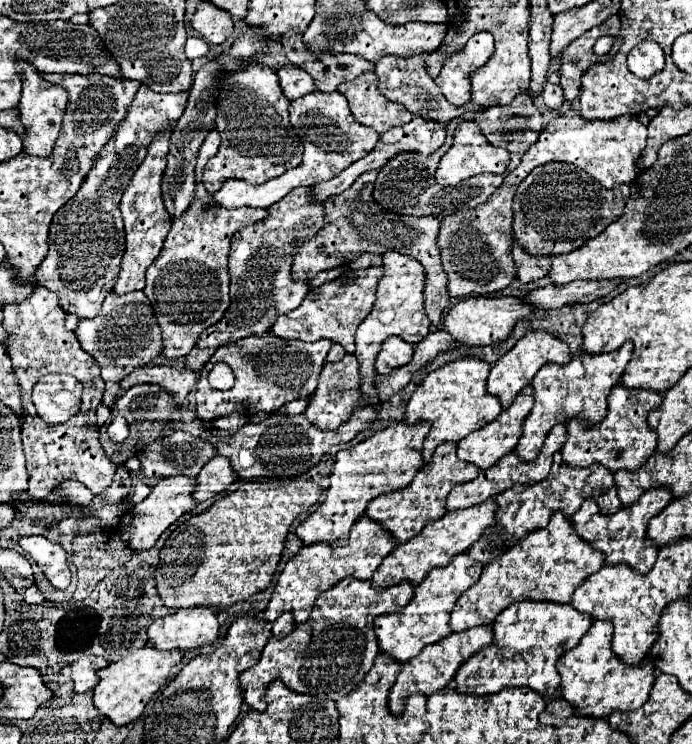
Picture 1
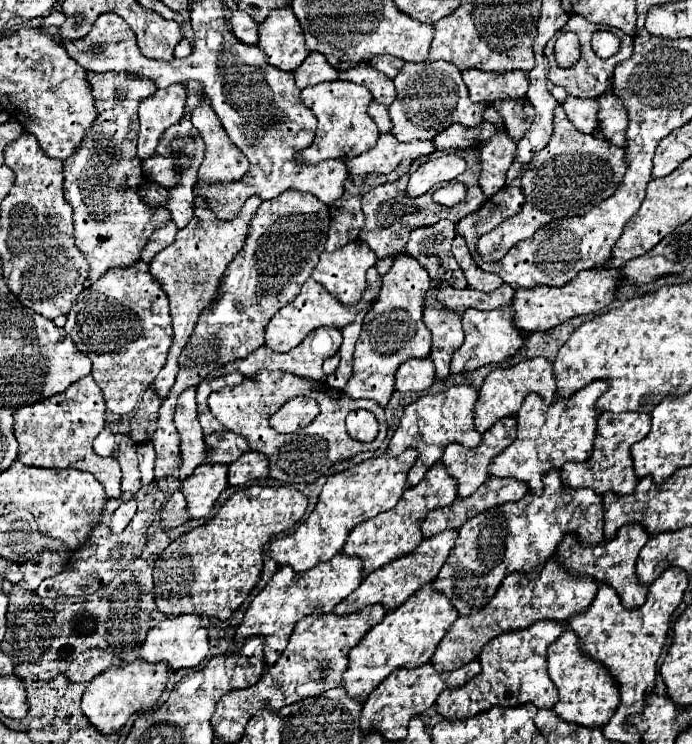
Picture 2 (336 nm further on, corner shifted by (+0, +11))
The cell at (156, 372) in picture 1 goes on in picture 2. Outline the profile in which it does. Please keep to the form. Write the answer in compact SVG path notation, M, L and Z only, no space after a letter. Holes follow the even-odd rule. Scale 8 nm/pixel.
M186 389L178 397L174 425L182 439L182 465L178 469L178 477L184 479L192 475L192 471L204 463L204 433L200 429L198 417L196 417L196 389Z

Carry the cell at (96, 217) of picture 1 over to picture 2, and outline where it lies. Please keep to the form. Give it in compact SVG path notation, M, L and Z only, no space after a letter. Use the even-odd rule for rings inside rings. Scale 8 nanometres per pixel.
M88 73L88 81L94 91L98 115L82 145L74 151L70 159L64 161L64 199L74 209L74 241L88 261L88 283L92 283L98 281L98 277L102 277L102 273L112 267L126 267L138 261L148 237L156 227L170 219L170 213L164 207L154 209L146 205L136 191L142 177L140 159L136 157L138 105L144 97L150 97L156 91L156 85L150 79L130 73Z

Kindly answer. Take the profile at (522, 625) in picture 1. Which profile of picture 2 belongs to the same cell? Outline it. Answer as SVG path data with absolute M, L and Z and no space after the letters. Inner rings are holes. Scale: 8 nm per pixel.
M536 621L530 625L530 629L506 631L490 639L480 651L482 671L478 677L472 677L458 689L444 689L436 701L438 713L446 719L466 719L470 715L488 711L494 705L510 707L522 703L534 703L538 709L552 709L558 701L558 691L546 671L546 651L550 643L554 643L556 637L568 629L568 623L562 621Z

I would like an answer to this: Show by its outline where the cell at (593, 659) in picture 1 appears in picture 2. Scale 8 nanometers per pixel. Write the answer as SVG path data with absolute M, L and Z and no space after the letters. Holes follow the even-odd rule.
M570 629L548 647L548 675L560 693L554 711L564 721L584 727L604 727L620 703L620 689L614 675L602 663L594 663L592 657L582 651L578 635Z

